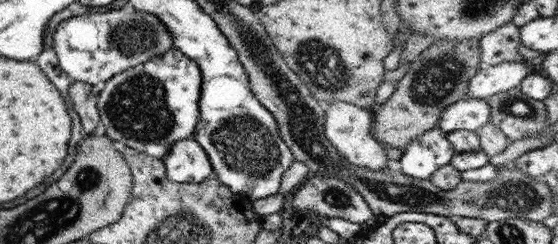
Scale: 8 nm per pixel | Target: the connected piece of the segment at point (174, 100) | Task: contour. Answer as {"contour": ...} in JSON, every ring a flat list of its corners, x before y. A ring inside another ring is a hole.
{"contour":[[173,48,159,58,137,64,121,74,115,74,101,85,98,99,100,120,105,126,105,135,109,136,118,147,131,148,163,159,169,148,177,140,193,139,195,126,199,124,199,100,201,98,201,69,192,58,185,56,179,49]]}

